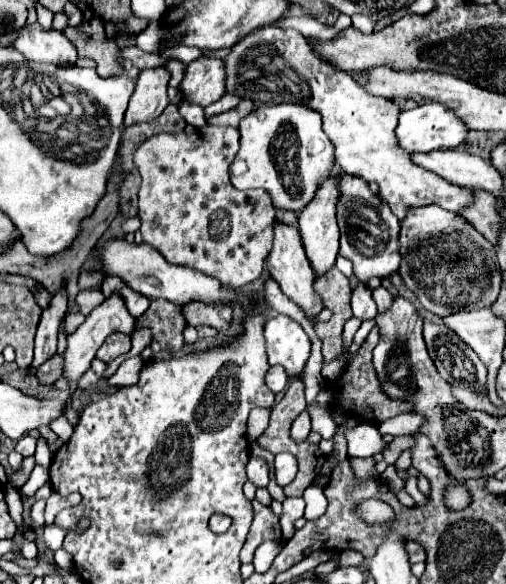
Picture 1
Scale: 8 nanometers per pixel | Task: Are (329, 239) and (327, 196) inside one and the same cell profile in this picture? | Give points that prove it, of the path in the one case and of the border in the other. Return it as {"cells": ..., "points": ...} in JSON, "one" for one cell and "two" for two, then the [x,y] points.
{"cells":"one","points":[[322,239],[319,226]]}

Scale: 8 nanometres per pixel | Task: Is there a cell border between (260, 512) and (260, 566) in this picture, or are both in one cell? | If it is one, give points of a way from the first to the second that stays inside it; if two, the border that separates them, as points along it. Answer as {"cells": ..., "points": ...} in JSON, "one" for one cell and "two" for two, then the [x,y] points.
{"cells":"two","points":[[252,563],[255,552],[257,551],[257,548],[261,546],[261,544],[264,544],[268,541],[282,540]]}

